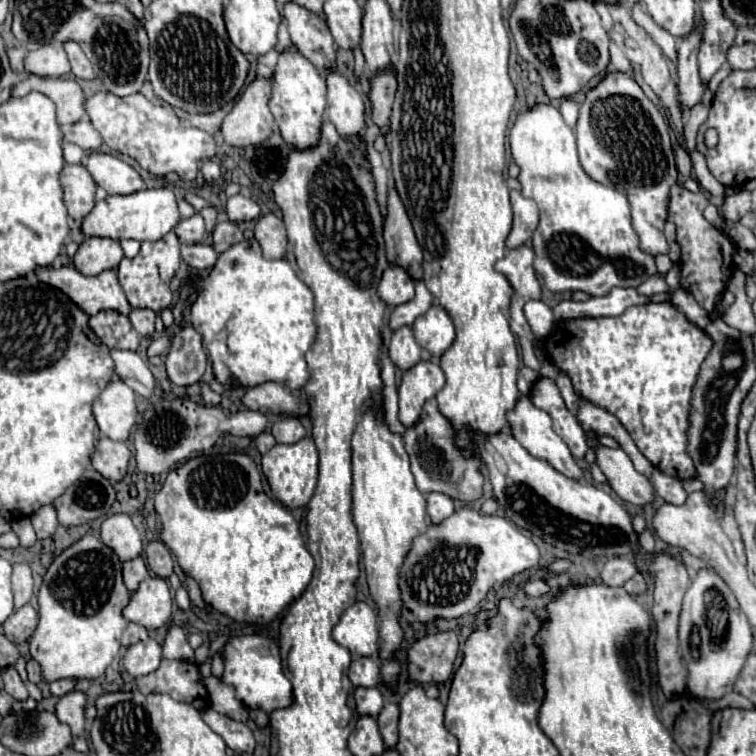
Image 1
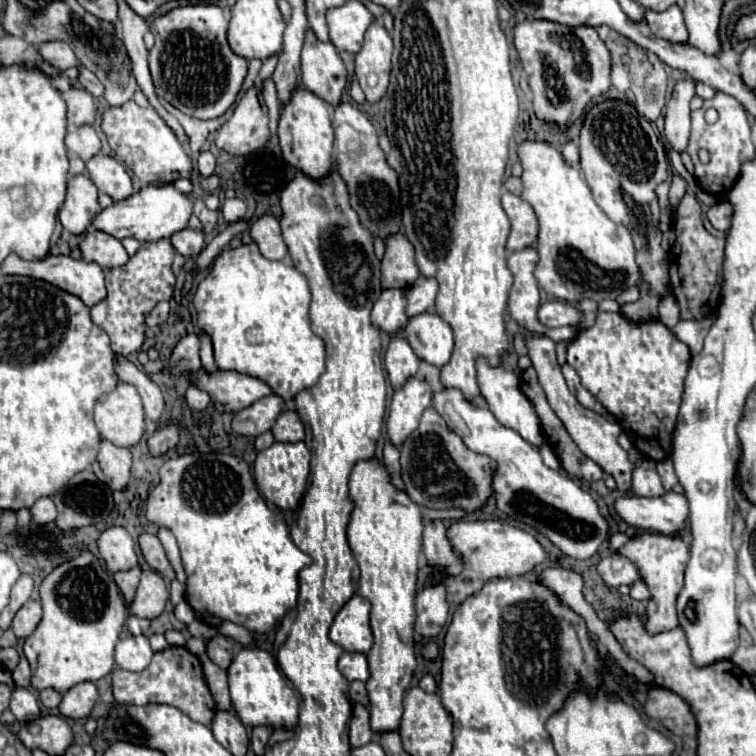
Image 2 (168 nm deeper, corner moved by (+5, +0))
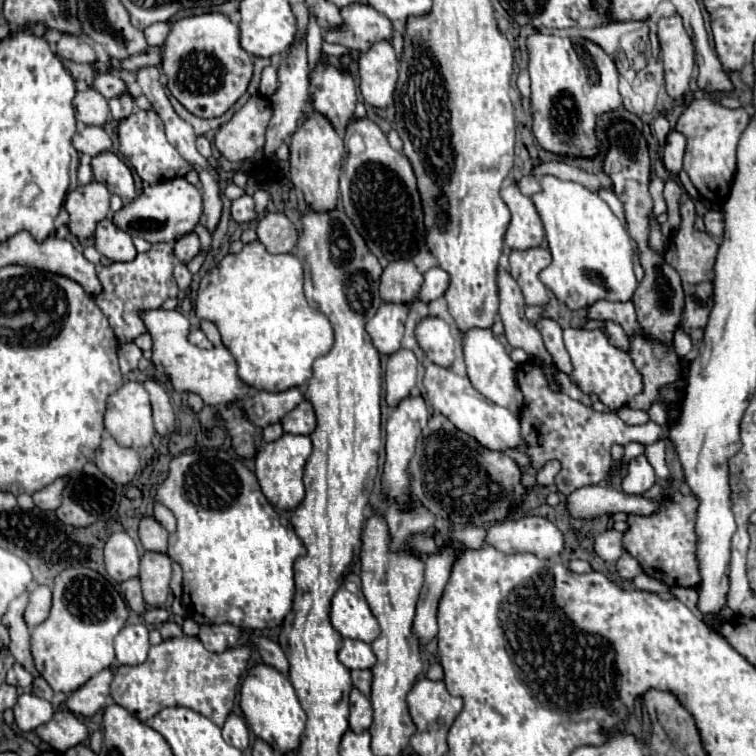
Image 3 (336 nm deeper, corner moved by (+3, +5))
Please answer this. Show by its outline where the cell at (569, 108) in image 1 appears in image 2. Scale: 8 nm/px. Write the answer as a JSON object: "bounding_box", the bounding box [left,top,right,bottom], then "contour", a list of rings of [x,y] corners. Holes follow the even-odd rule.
{"bounding_box":[562,141,579,166],"contour":[[[568,141],[565,146],[563,146],[562,154],[568,164],[571,164],[572,166],[578,165],[579,151],[577,145],[573,141]]]}

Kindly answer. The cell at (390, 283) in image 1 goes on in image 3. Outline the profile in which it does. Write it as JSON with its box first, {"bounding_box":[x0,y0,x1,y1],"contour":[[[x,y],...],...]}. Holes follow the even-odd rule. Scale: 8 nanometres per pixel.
{"bounding_box":[367,303,407,355],"contour":[[[383,303],[375,317],[367,323],[367,333],[379,355],[393,355],[401,349],[403,323],[407,307],[401,303]]]}

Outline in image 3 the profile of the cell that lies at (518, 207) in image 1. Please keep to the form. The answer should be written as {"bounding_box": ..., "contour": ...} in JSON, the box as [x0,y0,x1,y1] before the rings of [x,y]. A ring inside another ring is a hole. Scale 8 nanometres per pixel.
{"bounding_box":[501,185,545,249],"contour":[[[517,185],[501,189],[501,197],[511,211],[511,221],[505,233],[505,243],[511,249],[531,249],[543,243],[545,231],[539,213],[529,197],[525,197]]]}

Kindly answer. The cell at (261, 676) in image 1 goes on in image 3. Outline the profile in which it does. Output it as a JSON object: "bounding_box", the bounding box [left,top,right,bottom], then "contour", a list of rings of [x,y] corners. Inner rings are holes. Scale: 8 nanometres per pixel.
{"bounding_box":[239,663,307,753],"contour":[[[265,663],[255,665],[241,685],[241,703],[239,705],[243,709],[243,715],[249,723],[249,727],[253,729],[255,737],[263,739],[265,743],[269,743],[273,749],[277,749],[281,753],[289,753],[299,747],[307,717],[299,705],[293,685],[277,669],[265,665]]]}

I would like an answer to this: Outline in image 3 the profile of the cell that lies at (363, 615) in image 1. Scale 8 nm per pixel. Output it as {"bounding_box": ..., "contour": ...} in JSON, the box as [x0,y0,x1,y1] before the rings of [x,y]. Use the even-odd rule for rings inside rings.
{"bounding_box":[329,573,379,643],"contour":[[[347,573],[339,591],[333,595],[329,617],[331,625],[345,639],[371,643],[379,635],[379,623],[363,597],[361,579],[355,573]]]}

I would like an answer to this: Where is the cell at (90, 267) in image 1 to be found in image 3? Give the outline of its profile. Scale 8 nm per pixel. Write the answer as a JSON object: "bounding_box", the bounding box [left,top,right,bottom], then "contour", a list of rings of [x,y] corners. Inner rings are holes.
{"bounding_box":[95,219,137,261],"contour":[[[103,219],[97,225],[95,247],[111,261],[131,261],[137,255],[131,235],[121,231],[111,219]]]}

